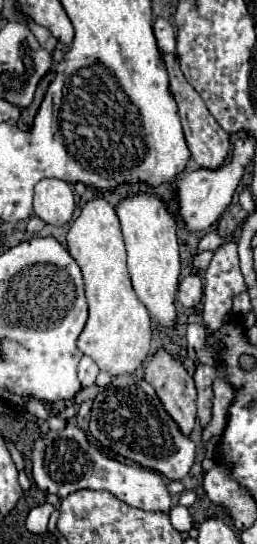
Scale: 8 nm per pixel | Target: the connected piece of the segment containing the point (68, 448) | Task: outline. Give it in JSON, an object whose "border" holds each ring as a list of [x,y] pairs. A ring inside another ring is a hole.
{"border":[[[67,423],[67,427],[59,433],[49,431],[45,433],[33,449],[33,479],[45,493],[55,493],[57,497],[67,497],[69,493],[75,493],[79,489],[105,489],[125,501],[131,507],[139,507],[143,511],[161,511],[169,513],[171,509],[171,493],[167,491],[167,485],[163,483],[161,475],[143,469],[141,465],[125,465],[117,459],[107,457],[101,453],[95,445],[91,445],[85,439],[85,433],[73,425]]]}

